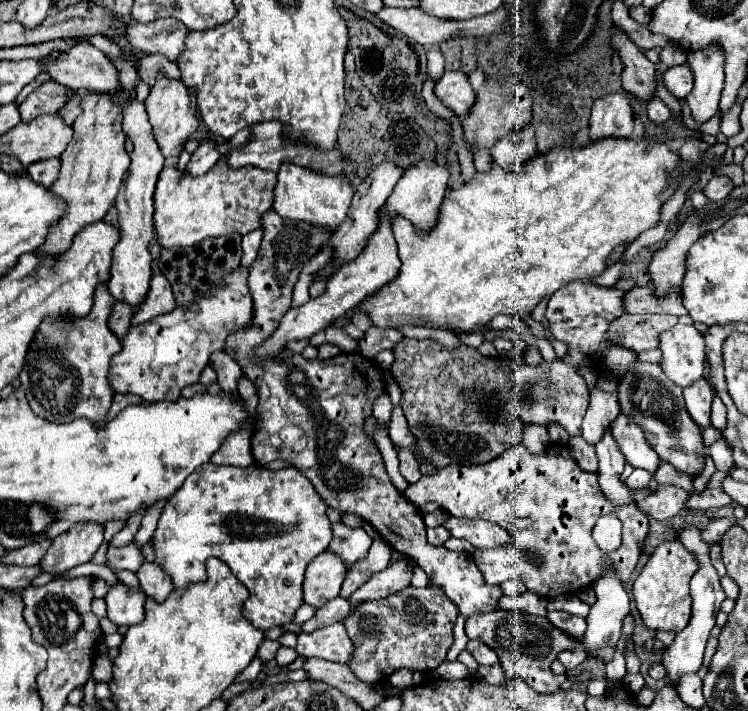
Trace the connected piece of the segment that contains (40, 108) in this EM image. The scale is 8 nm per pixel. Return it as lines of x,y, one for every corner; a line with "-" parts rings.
47,80
35,92
31,92
23,104
19,104
21,120
29,122
41,114
55,114
59,108
63,108
65,100
71,100
71,96
75,96
73,88

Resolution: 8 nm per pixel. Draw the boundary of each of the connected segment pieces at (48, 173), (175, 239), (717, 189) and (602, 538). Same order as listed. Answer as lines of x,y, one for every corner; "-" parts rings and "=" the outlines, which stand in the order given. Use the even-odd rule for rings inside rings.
47,158
47,160
39,160
39,162
31,164
27,168
27,172
35,182
39,182
39,184
49,188
59,176
59,168
61,168
61,160
59,158
=
221,156
215,164
215,168
211,168
211,172
205,172
203,176
191,176
187,170
179,170
179,168
163,168
157,180
157,188
155,188
155,214
153,214
153,222
155,222
155,230
159,234
159,244
163,248
185,248
191,244
199,244
199,240
205,238
215,238
215,236
227,236
233,232
239,234
247,234
253,230
261,228
261,216
267,208
271,208
271,200
275,200
275,172
263,172
261,168
231,168
227,164
227,156
=
713,176
707,184
707,188
703,190
703,194
709,200
723,200
732,191
732,181
727,176
=
613,514
601,516
595,524
593,538
603,552
611,552
611,550
619,548
621,544
621,522

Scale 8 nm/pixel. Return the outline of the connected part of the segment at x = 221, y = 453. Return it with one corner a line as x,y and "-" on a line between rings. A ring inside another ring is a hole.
239,426
239,432
231,432
219,450
211,456
213,464
229,464
229,466
251,466
253,456
249,448
251,426

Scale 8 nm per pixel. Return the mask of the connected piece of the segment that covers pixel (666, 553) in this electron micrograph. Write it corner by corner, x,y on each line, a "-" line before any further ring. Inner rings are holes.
679,540
661,542
655,548
643,572
633,582
633,598
647,628
681,632
687,626
687,620
691,616
689,580
695,574
695,568
695,558
683,548
683,544
679,544

